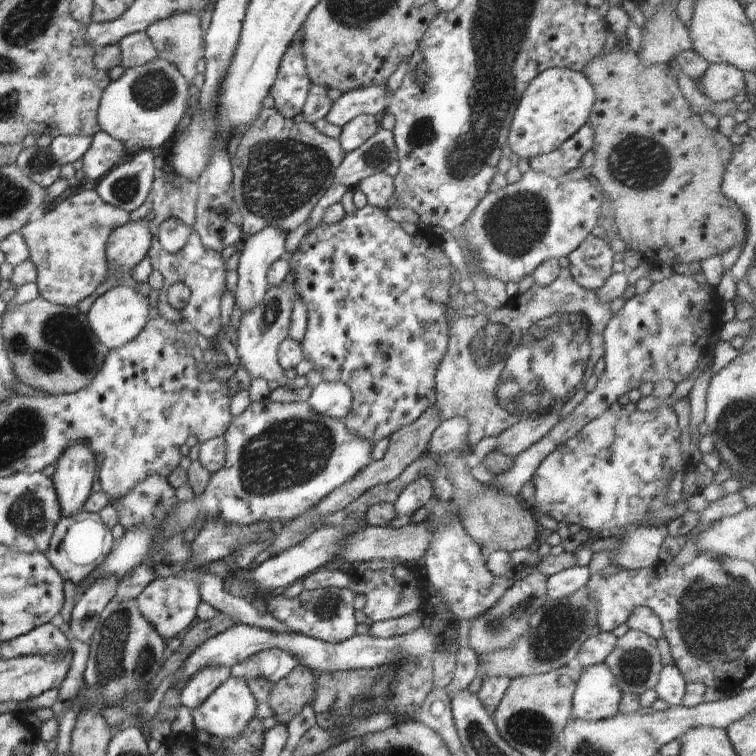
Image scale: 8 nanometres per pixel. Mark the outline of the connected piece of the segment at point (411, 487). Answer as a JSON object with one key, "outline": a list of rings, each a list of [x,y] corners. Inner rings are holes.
{"outline":[[[421,476],[411,482],[398,495],[393,503],[397,516],[412,516],[418,508],[424,506],[433,497],[433,484],[435,477]]]}

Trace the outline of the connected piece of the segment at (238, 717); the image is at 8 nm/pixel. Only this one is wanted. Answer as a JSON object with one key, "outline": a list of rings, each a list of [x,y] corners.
{"outline":[[[230,675],[202,704],[191,710],[194,728],[206,730],[218,740],[235,739],[246,728],[245,724],[255,717],[256,703],[247,681]]]}

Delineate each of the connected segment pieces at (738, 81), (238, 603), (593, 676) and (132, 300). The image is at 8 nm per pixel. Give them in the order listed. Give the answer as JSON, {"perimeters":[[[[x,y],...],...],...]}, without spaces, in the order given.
{"perimeters":[[[[709,63],[700,80],[701,90],[712,102],[733,100],[740,92],[747,92],[743,72],[729,64]]],[[[201,573],[197,580],[201,600],[210,604],[217,612],[231,616],[237,624],[260,627],[281,633],[292,633],[285,624],[278,622],[270,613],[260,614],[256,607],[244,597],[229,593],[224,586],[222,577]]],[[[603,663],[583,668],[572,699],[572,716],[585,721],[611,719],[619,712],[623,693],[612,671]]],[[[119,286],[111,288],[94,300],[87,312],[87,319],[99,341],[108,350],[112,350],[124,346],[139,335],[150,318],[150,310],[147,292],[141,286],[135,289]]]]}

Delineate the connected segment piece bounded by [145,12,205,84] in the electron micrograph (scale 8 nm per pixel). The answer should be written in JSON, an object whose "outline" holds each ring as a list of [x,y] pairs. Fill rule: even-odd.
{"outline":[[[178,13],[152,23],[145,33],[157,48],[158,58],[174,63],[191,84],[197,74],[196,62],[205,56],[199,16]]]}

